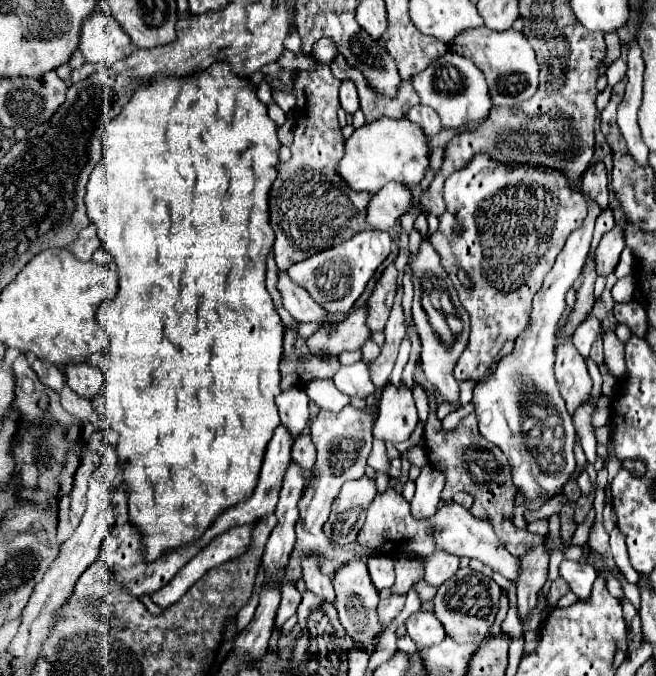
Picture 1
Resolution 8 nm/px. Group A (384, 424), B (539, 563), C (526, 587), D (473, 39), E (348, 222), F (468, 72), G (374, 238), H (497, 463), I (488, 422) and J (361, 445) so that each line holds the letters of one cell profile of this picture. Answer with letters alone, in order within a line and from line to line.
A
B C
D
E
F
G
H
I
J

